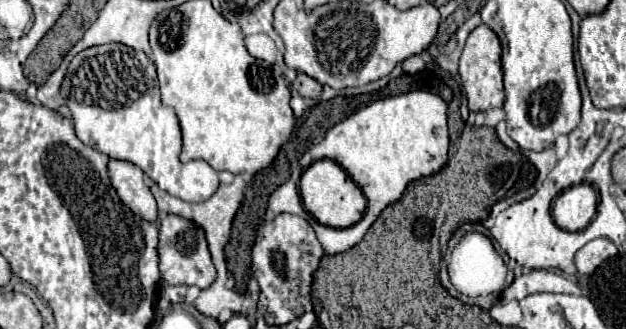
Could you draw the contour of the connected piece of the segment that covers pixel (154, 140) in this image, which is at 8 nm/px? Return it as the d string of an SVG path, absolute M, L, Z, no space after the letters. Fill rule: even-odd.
M123 44L93 46L93 48L87 48L87 50L79 52L79 54L71 60L71 64L69 64L67 76L65 76L63 84L61 84L61 96L63 96L65 104L69 106L69 110L71 110L71 114L73 114L75 132L77 132L77 136L79 136L79 140L81 140L83 144L101 150L101 152L107 154L109 158L119 158L119 160L125 158L125 160L133 162L133 164L139 166L161 190L165 190L165 192L169 192L171 196L177 196L177 198L181 198L181 200L185 200L185 202L205 202L207 198L211 198L211 196L217 192L217 188L219 188L219 172L213 170L205 160L193 160L193 162L187 162L187 164L179 162L179 150L181 150L181 146L179 146L179 144L181 144L179 120L177 120L177 116L175 116L175 112L173 112L171 108L167 108L167 106L161 104L161 98L159 98L159 84L157 84L157 74L155 74L155 64L153 64L143 52L137 52L137 50L133 50L133 48L129 48L129 46L123 46Z

